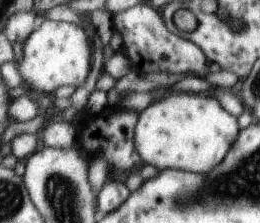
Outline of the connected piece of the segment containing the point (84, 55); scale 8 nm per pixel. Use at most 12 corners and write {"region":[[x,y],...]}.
{"region":[[41,21],[16,64],[36,97],[90,75],[76,23]]}

